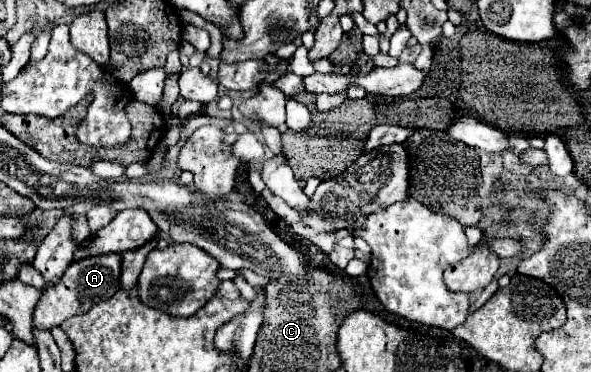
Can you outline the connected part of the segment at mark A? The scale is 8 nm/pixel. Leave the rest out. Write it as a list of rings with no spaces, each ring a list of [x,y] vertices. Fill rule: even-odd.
[[[103,254],[93,258],[83,258],[81,262],[71,262],[55,284],[49,284],[35,310],[33,310],[33,326],[37,330],[51,330],[55,326],[61,326],[67,318],[75,314],[89,312],[95,304],[109,300],[109,294],[113,296],[119,290],[119,274],[121,274],[121,258],[119,254]]]

